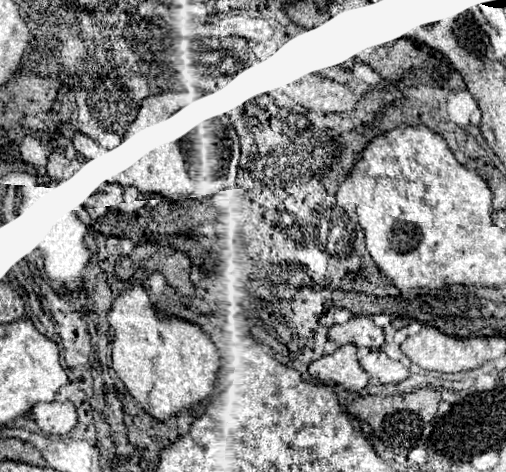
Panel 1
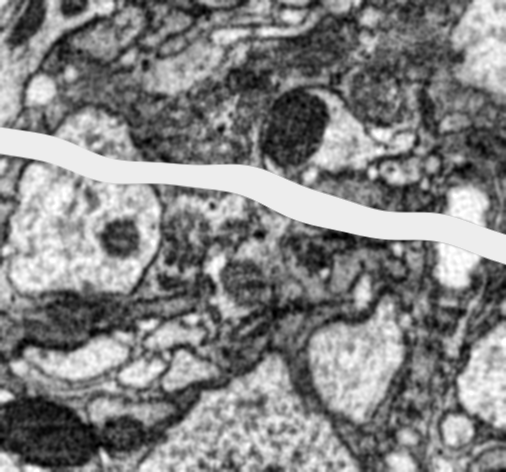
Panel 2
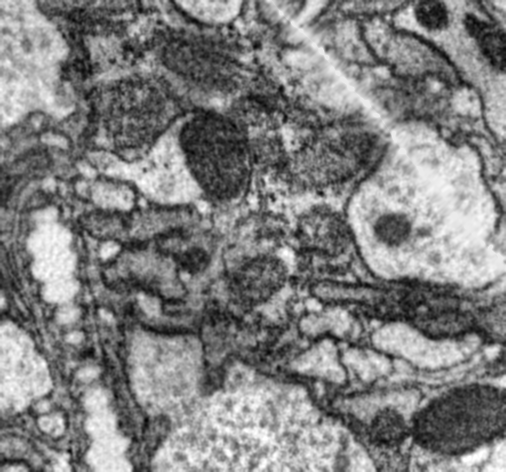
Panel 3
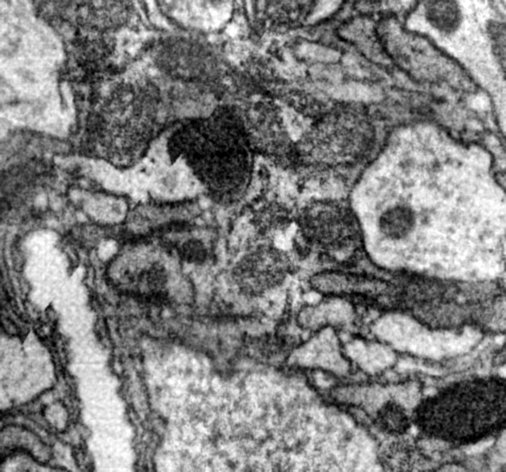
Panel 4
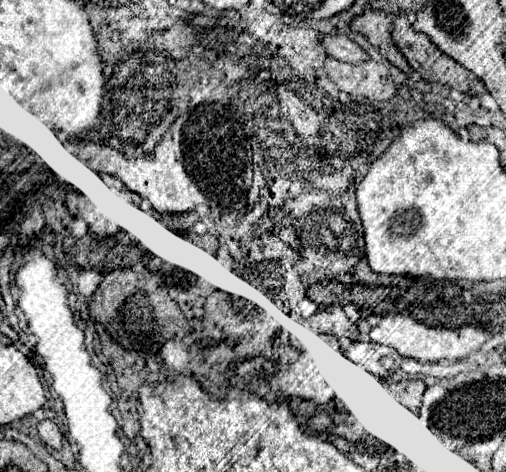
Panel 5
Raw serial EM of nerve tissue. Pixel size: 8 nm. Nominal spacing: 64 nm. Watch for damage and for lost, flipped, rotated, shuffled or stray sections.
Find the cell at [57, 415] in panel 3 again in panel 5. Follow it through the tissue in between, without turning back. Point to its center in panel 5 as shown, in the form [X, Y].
[50, 432]

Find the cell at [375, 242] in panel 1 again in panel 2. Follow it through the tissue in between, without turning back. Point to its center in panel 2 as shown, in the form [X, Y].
[82, 220]

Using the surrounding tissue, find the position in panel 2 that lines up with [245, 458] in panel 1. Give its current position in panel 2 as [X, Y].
[279, 460]

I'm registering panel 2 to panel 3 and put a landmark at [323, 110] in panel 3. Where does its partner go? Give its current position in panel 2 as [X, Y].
[188, 93]

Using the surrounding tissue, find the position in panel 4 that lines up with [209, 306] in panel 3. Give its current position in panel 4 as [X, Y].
[210, 294]

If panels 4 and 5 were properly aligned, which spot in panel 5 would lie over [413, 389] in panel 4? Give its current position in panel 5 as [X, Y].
[417, 386]

